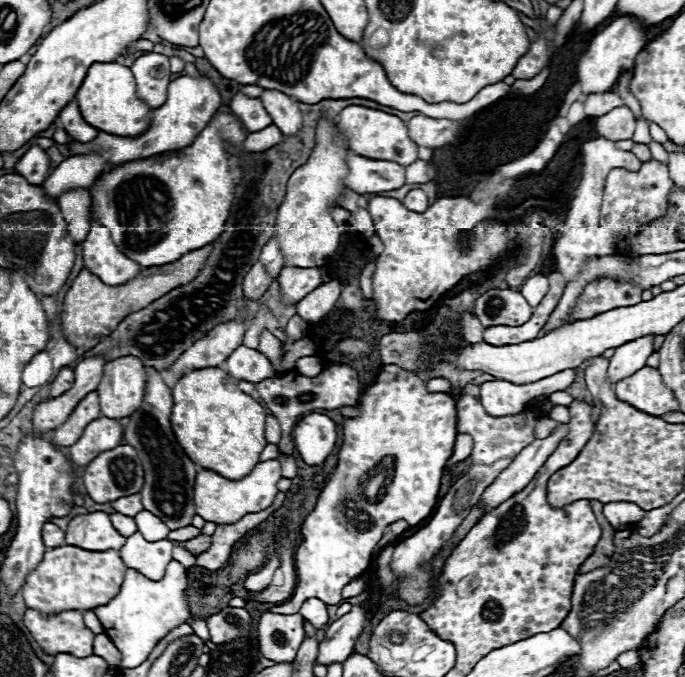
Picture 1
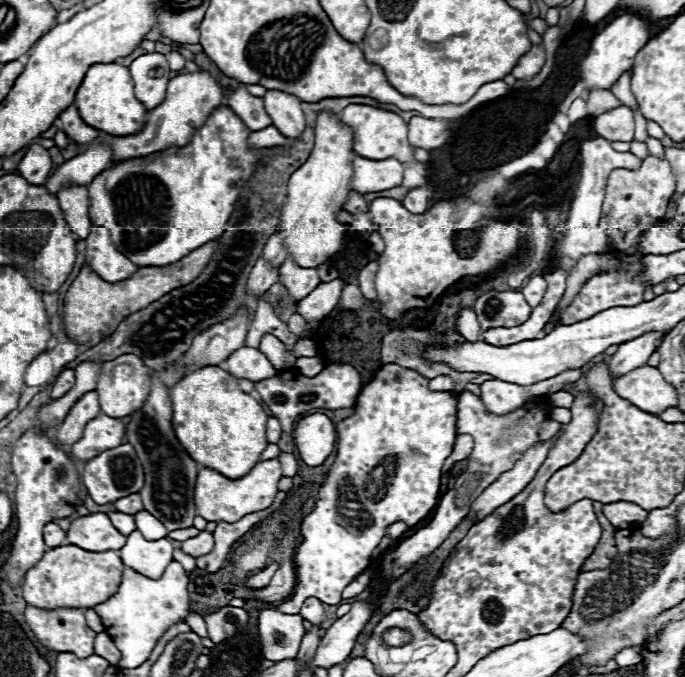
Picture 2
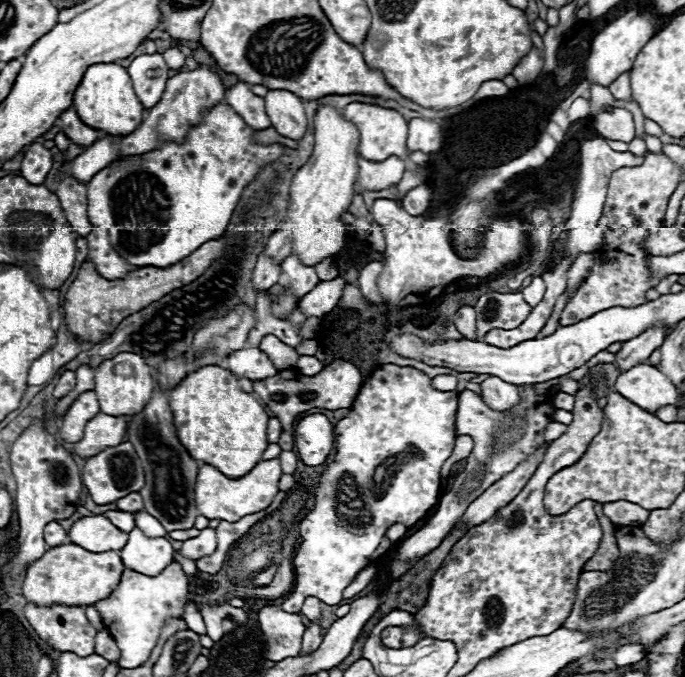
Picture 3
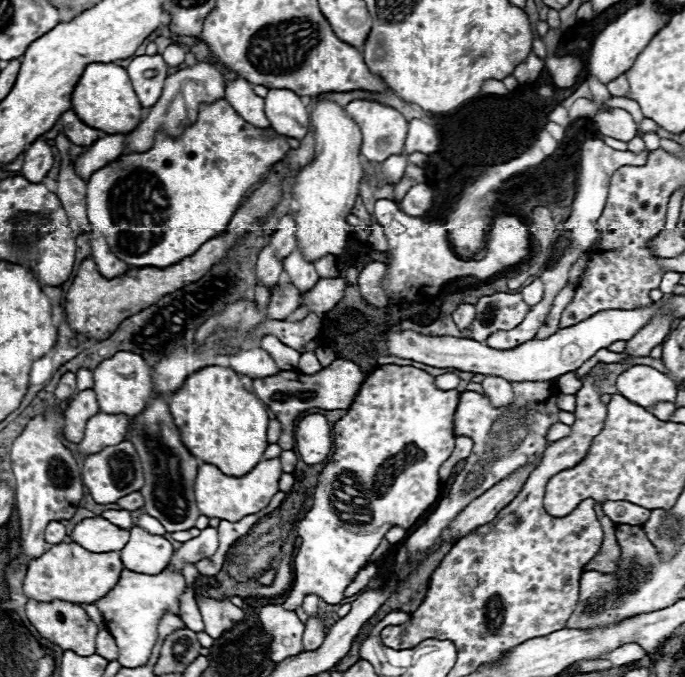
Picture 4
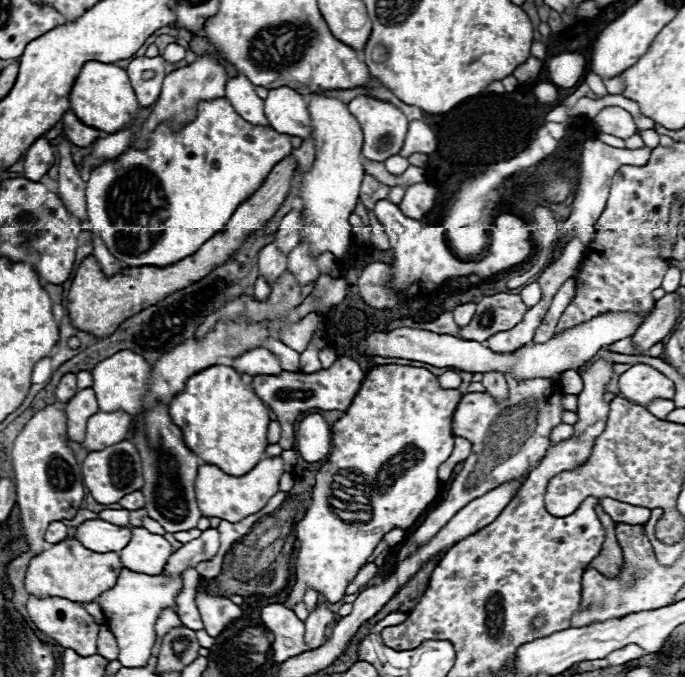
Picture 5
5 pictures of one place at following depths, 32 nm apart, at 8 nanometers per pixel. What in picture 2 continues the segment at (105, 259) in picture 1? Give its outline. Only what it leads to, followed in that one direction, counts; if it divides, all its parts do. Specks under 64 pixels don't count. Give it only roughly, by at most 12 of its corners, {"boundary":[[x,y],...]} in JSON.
{"boundary":[[108,232],[86,236],[86,264],[106,282],[126,280],[140,268],[114,248]]}

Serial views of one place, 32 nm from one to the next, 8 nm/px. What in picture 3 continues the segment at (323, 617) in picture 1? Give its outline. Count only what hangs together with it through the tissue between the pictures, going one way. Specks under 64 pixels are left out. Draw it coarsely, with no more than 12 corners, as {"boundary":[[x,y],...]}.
{"boundary":[[308,596],[302,614],[308,620],[320,620],[320,600]]}

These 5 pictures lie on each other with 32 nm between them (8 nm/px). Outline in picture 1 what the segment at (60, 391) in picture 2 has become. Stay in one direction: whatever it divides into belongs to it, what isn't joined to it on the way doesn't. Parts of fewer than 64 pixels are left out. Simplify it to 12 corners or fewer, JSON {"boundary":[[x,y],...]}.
{"boundary":[[72,368],[60,370],[50,386],[52,398],[62,396],[74,384]]}

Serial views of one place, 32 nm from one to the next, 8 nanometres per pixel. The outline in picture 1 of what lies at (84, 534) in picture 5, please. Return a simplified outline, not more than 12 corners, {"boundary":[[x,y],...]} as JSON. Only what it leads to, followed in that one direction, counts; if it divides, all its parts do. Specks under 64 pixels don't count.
{"boundary":[[106,512],[70,520],[66,542],[84,550],[122,548]]}

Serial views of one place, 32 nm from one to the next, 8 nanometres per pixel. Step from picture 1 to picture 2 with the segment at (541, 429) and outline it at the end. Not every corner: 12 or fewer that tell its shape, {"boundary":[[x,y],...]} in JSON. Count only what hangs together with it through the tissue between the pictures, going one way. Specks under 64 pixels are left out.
{"boundary":[[546,420],[540,428],[542,440],[558,436],[564,424]]}

